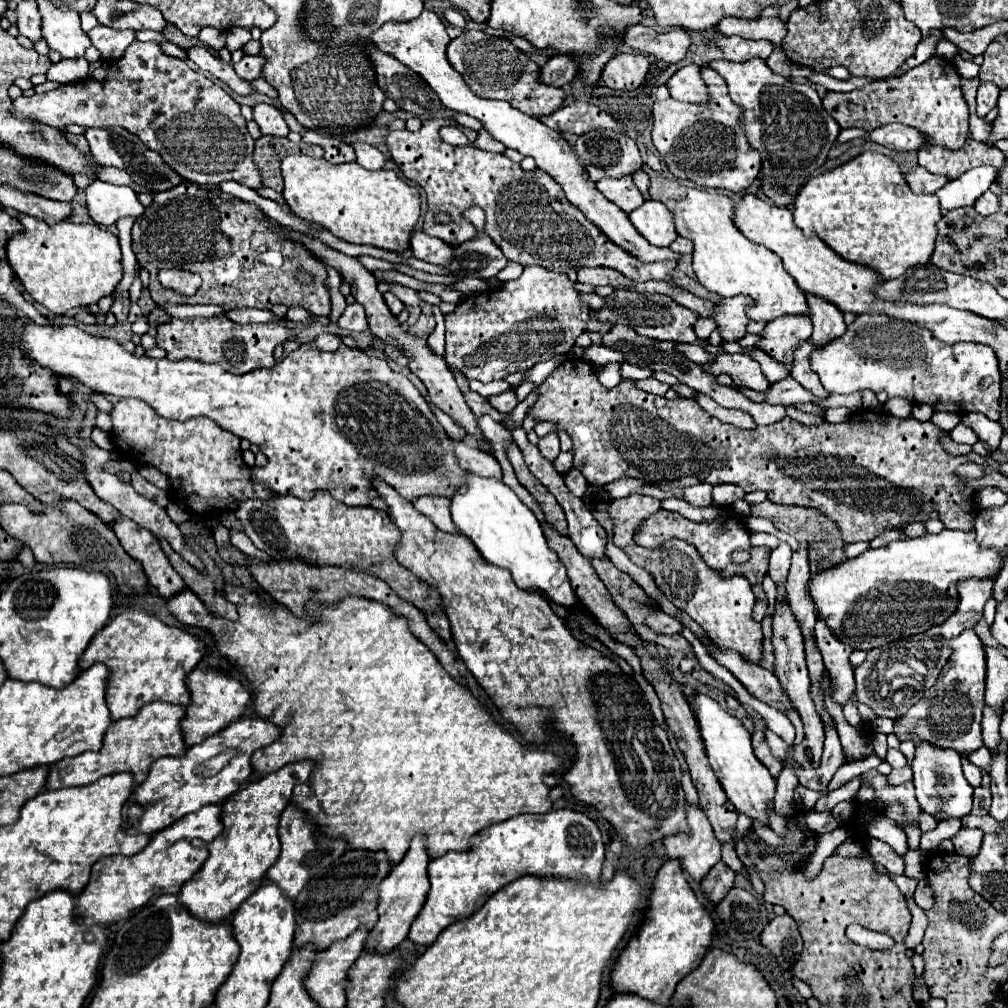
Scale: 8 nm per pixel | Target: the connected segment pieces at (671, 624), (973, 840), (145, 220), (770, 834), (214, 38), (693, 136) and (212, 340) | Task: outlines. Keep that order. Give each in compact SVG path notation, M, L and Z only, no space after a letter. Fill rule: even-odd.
M660 610L654 612L652 616L648 616L646 624L648 624L654 632L658 632L658 634L680 634L682 628L684 628L676 618L672 618L672 616L668 616L668 614L660 612Z
M960 828L960 832L952 838L952 844L954 844L958 854L962 854L966 858L972 858L976 854L976 850L980 850L980 840L982 840L980 830Z
M186 182L154 194L154 202L132 226L132 250L140 266L150 272L148 290L160 308L166 304L216 304L224 310L270 310L274 304L284 304L302 306L314 316L330 316L324 264L304 244L266 226L266 214L256 204L224 194L218 186ZM172 266L188 268L202 276L202 286L194 296L160 288L158 272ZM300 270L308 272L312 282L300 282Z
M754 822L752 829L755 829L754 832L767 845L777 848L783 844L783 839L780 836L760 822Z
M202 28L202 32L198 34L198 40L212 50L220 50L226 44L226 32L220 32L216 28Z
M710 66L700 70L708 86L710 100L706 104L690 104L678 100L654 102L652 108L652 142L668 170L680 180L692 180L702 188L726 188L732 192L746 190L760 172L760 154L748 148L748 140L740 128L740 108L728 96L724 78Z
M226 316L212 318L192 318L192 320L176 320L172 318L168 324L158 326L156 346L168 352L168 360L184 360L192 358L198 362L220 364L230 374L246 374L256 368L272 368L276 364L272 352L278 344L284 344L290 336L290 330L276 322L268 324L236 324Z

